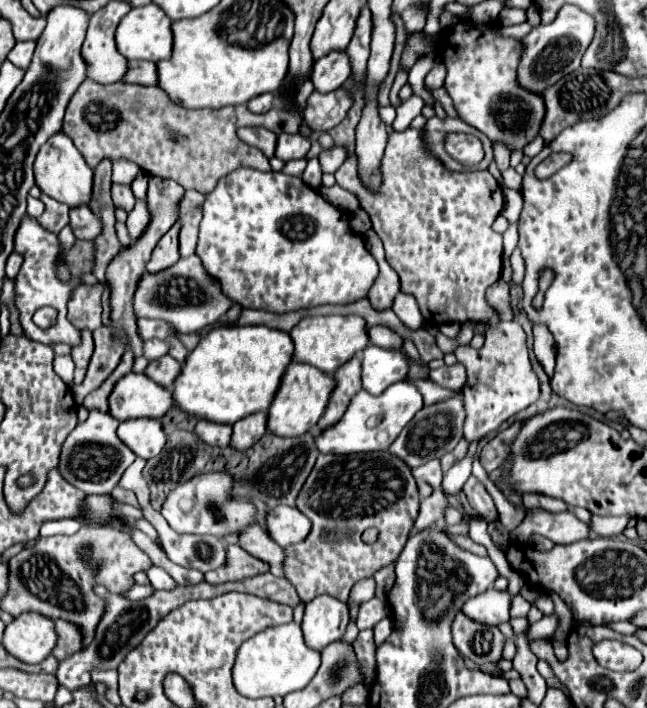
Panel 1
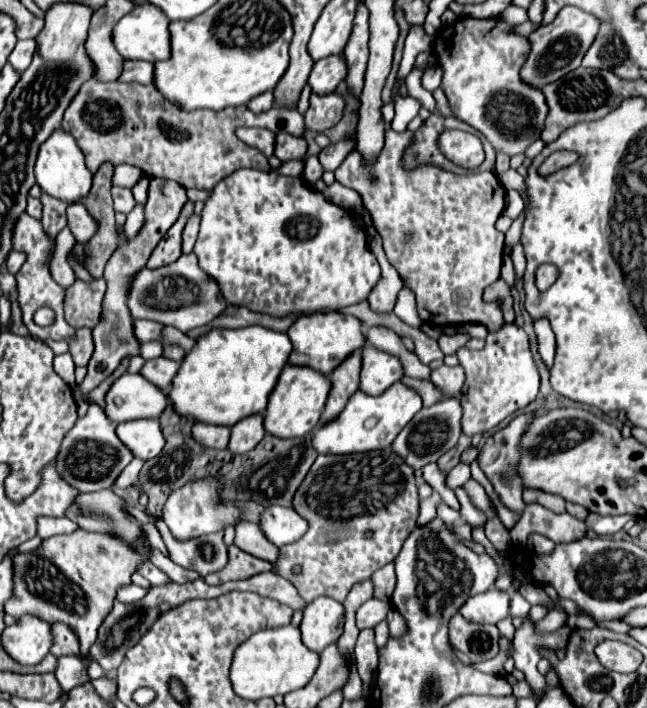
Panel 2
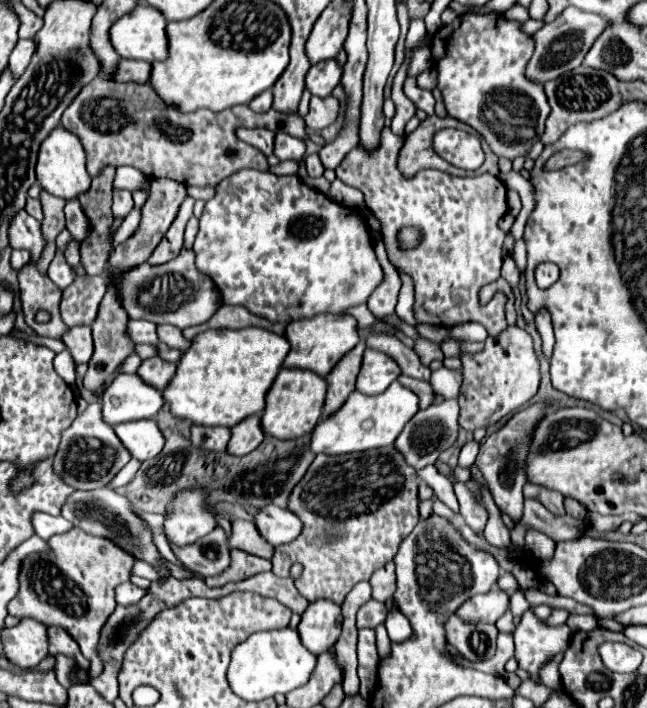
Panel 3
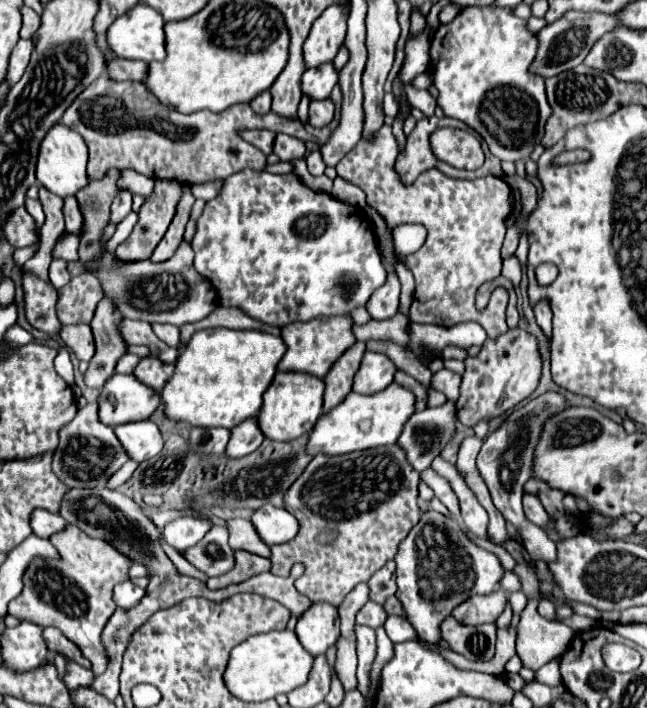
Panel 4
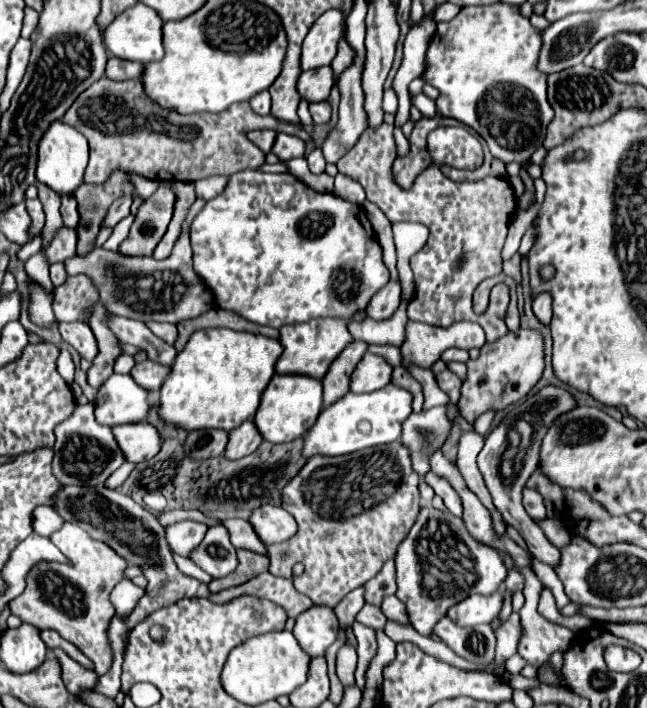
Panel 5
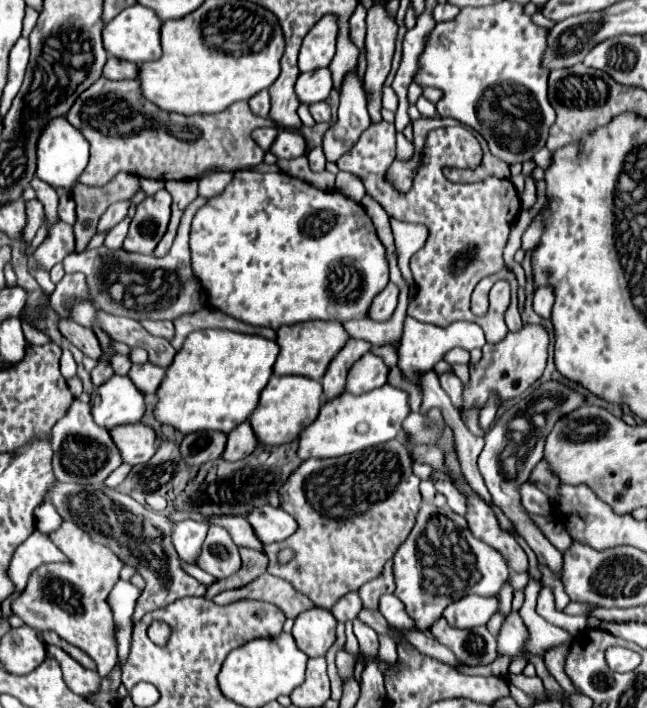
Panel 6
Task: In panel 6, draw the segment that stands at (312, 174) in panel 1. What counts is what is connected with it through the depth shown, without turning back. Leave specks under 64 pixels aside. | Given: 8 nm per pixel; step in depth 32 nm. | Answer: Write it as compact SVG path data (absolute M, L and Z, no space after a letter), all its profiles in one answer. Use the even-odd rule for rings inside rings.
M316 146L316 148L310 150L310 154L308 154L308 162L310 162L310 168L312 168L314 172L322 172L322 170L324 170L326 160L324 160L324 152L322 152L320 146Z

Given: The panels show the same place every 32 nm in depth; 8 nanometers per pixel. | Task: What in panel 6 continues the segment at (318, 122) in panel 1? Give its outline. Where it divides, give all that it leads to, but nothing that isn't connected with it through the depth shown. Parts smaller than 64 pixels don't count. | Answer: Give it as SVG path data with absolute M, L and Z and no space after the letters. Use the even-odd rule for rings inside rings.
M316 102L316 104L310 104L310 114L316 122L330 122L330 106L328 102Z

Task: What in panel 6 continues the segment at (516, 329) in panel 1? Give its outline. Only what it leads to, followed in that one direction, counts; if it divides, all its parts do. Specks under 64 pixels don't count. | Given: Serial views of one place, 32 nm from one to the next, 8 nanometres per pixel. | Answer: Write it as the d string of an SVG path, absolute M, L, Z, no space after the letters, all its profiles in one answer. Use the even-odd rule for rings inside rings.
M524 326L520 332L508 332L496 344L484 344L482 358L478 364L468 364L470 382L464 384L462 410L482 410L490 398L490 392L498 394L498 402L504 404L512 398L522 396L544 372L548 358L548 332L544 326Z

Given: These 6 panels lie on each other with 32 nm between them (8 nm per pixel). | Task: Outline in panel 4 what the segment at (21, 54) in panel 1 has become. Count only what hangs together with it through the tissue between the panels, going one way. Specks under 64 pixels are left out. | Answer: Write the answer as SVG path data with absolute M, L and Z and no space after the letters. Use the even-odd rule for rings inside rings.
M18 40L18 44L14 46L12 54L10 54L10 66L8 66L8 80L12 80L12 86L20 80L20 76L24 74L28 62L30 62L30 54L34 50L32 40Z

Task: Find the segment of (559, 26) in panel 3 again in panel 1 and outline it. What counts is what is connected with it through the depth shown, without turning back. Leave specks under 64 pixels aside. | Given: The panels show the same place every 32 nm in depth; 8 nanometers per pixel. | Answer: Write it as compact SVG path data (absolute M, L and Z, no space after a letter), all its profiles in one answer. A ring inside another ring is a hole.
M564 6L558 12L558 18L548 24L548 26L536 26L528 36L520 40L522 44L522 54L520 54L520 64L516 70L516 80L518 86L542 96L546 88L554 86L562 76L574 72L580 68L580 60L592 42L594 36L594 20L586 12L582 12L576 6Z

